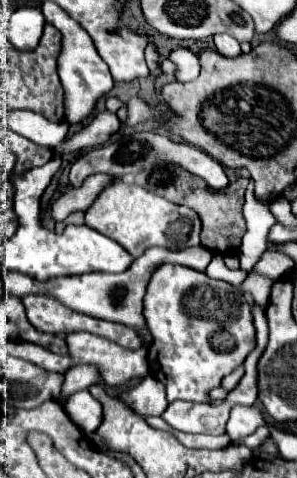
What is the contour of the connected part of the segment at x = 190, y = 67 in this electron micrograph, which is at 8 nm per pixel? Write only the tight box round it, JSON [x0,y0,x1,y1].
[168,48,200,82]

